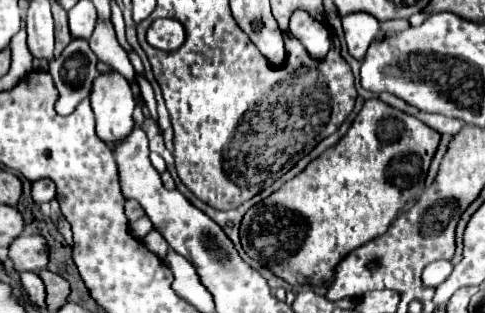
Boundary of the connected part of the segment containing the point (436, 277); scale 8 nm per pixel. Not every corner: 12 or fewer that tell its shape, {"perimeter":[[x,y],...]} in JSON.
{"perimeter":[[436,261],[424,269],[422,281],[426,287],[444,283],[454,265]]}

